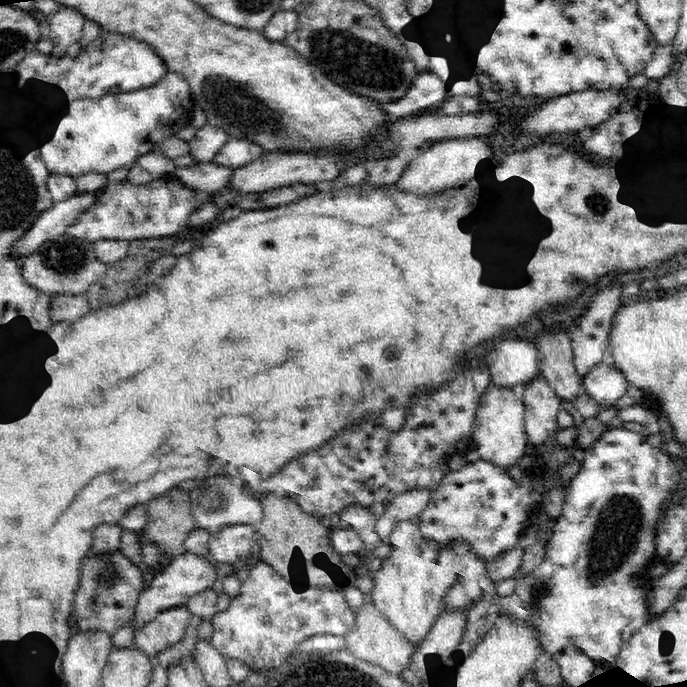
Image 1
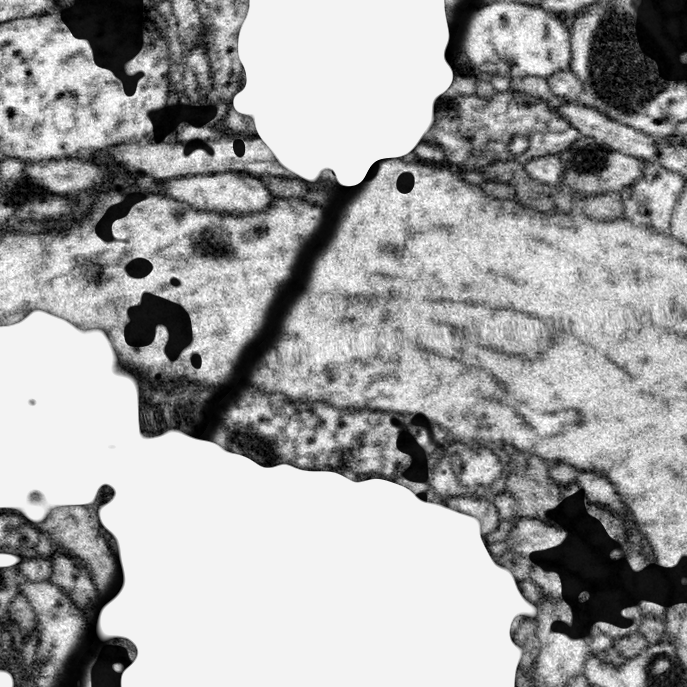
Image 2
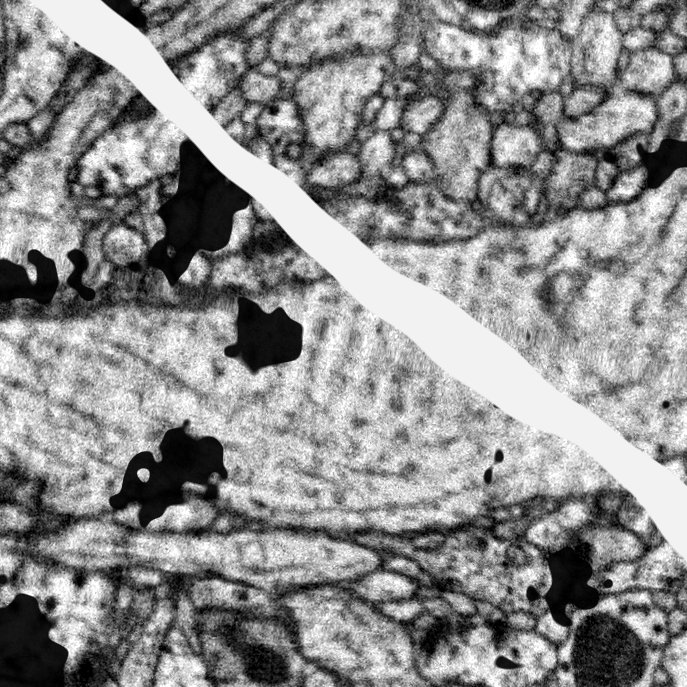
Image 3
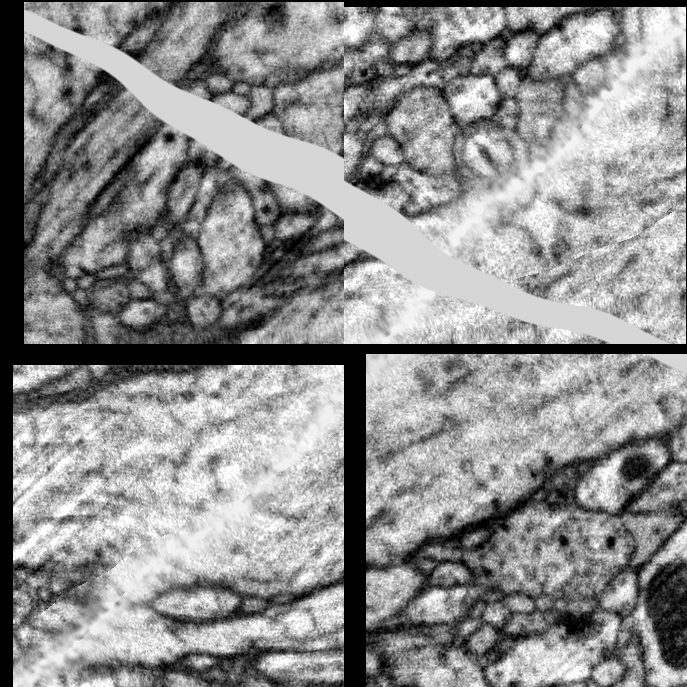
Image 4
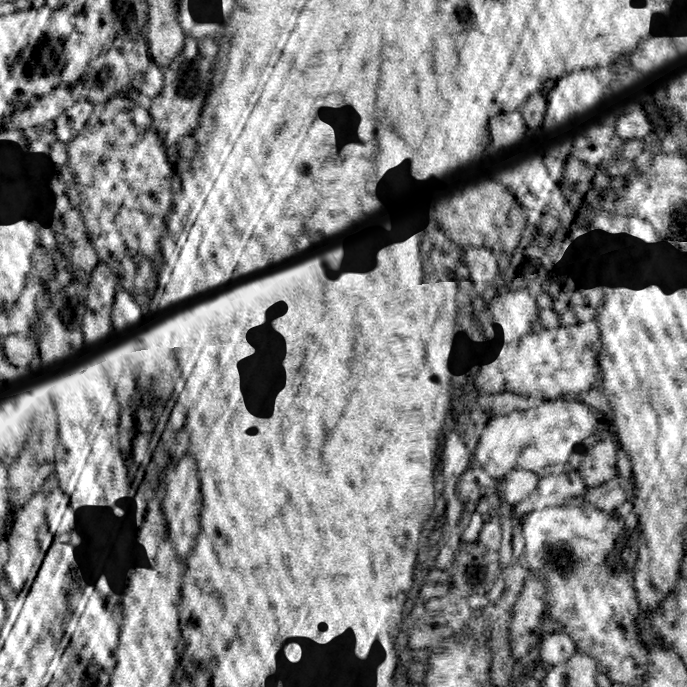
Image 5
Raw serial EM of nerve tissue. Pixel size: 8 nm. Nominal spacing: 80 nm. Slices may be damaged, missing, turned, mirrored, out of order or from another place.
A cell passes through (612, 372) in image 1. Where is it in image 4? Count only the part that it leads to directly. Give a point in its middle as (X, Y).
(139, 314)

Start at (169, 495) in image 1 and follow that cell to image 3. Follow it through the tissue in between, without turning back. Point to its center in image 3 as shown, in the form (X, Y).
(572, 171)

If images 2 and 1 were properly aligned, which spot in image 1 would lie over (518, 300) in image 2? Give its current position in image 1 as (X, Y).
(168, 375)

